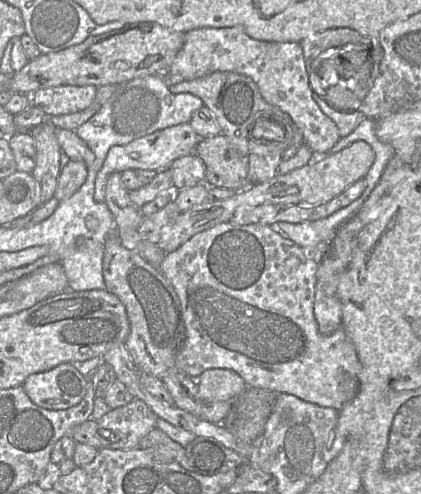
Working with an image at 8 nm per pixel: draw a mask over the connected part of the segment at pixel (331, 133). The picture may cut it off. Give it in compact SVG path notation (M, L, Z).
M239 27L198 28L185 33L185 41L167 73L194 80L214 72L231 71L250 77L262 97L289 114L314 154L329 151L341 138L336 124L326 116L313 98L303 49L298 42L269 42L248 36Z

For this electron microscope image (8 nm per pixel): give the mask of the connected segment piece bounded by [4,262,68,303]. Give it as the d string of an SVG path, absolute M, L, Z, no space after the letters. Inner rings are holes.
M60 262L46 264L16 280L4 300L21 300L34 295L37 303L64 293L68 289L68 279Z

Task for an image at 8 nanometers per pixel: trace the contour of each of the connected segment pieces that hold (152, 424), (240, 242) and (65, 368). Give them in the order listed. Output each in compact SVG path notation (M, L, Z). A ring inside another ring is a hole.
M133 399L127 405L111 409L108 413L97 420L98 435L103 448L112 450L132 450L140 449L140 441L149 434L150 431L157 428L157 419L159 417L141 400ZM99 429L106 429L119 436L117 442L110 442L99 433Z
M221 223L196 234L178 249L167 252L160 267L160 272L175 289L183 311L186 329L185 342L176 357L176 370L196 380L205 370L221 368L233 370L243 378L248 387L261 388L276 393L293 395L305 402L340 411L345 404L355 397L359 389L361 364L356 349L346 332L339 328L329 335L319 332L314 316L318 260L308 251L298 246L287 236L276 233L270 225Z
M62 363L44 372L29 375L22 388L35 405L51 410L76 406L87 391L87 378L70 363Z

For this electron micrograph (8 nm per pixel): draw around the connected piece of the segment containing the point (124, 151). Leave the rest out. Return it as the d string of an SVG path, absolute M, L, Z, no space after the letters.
M181 123L139 137L125 145L112 146L108 150L105 160L96 175L94 200L99 203L105 202L106 184L112 173L121 173L128 169L153 171L168 169L174 160L194 153L199 140L200 136L195 132L190 123Z

